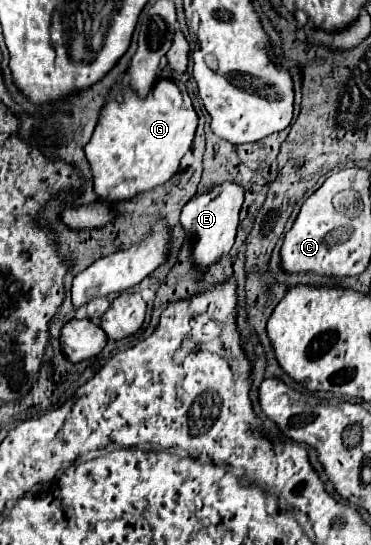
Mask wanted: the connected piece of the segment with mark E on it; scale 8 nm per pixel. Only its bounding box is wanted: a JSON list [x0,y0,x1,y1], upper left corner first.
[181,182,243,282]

